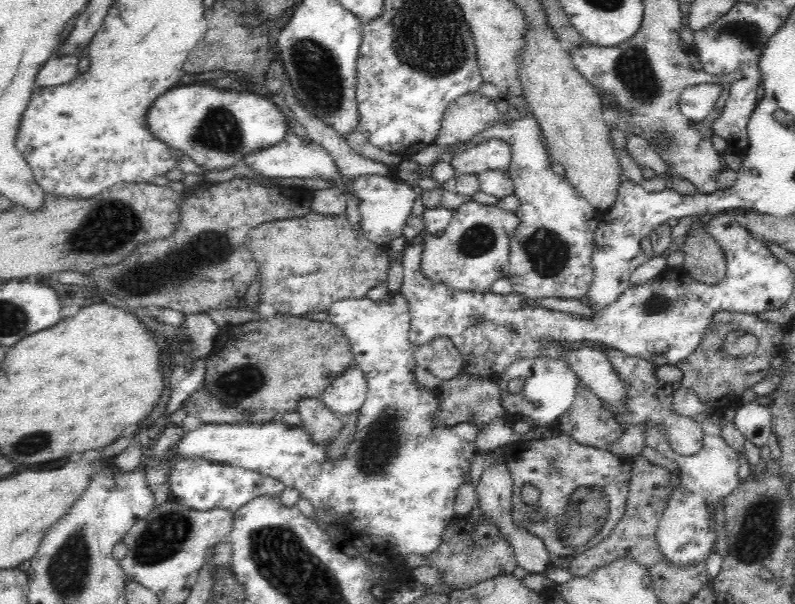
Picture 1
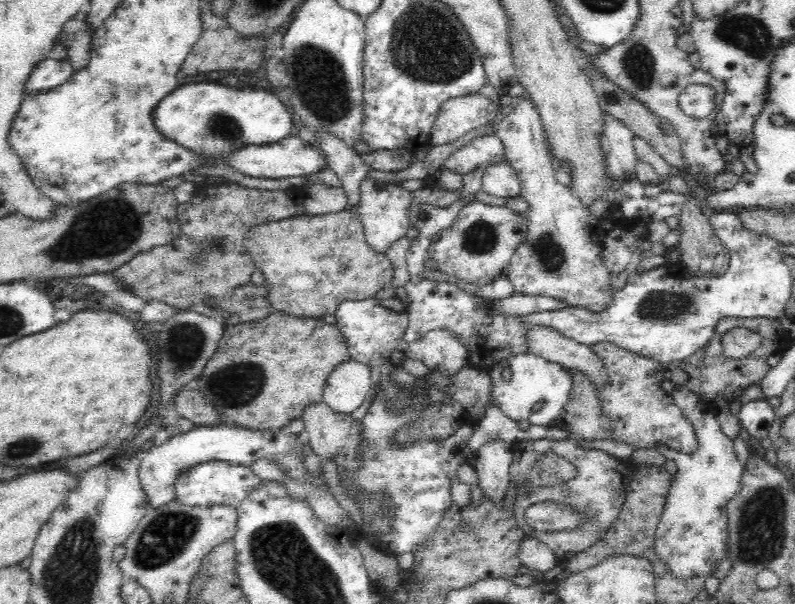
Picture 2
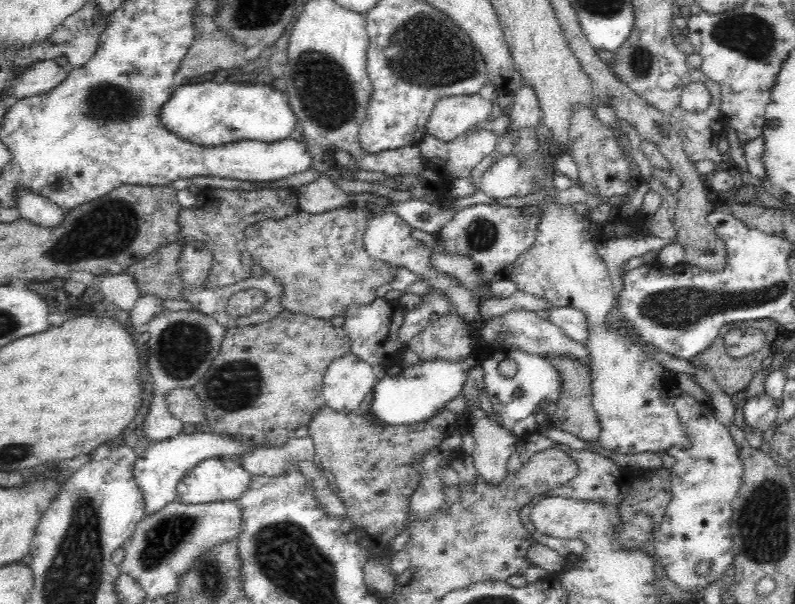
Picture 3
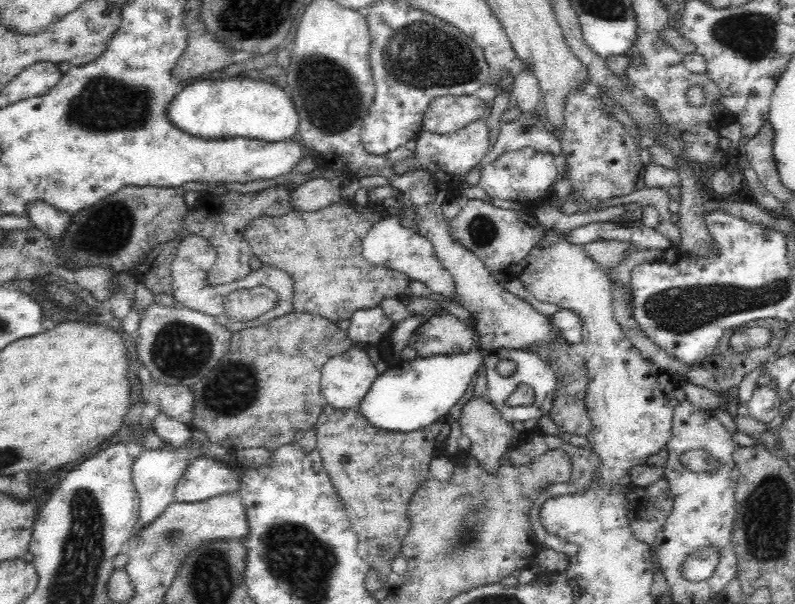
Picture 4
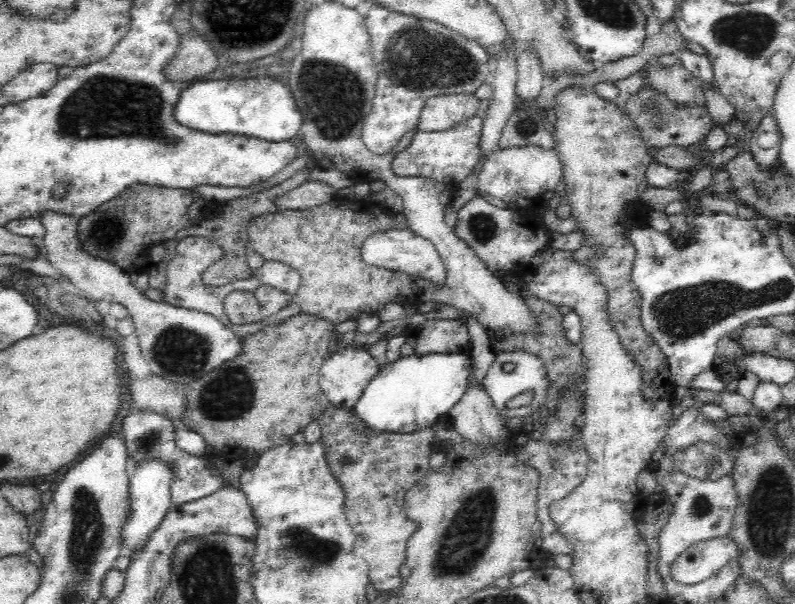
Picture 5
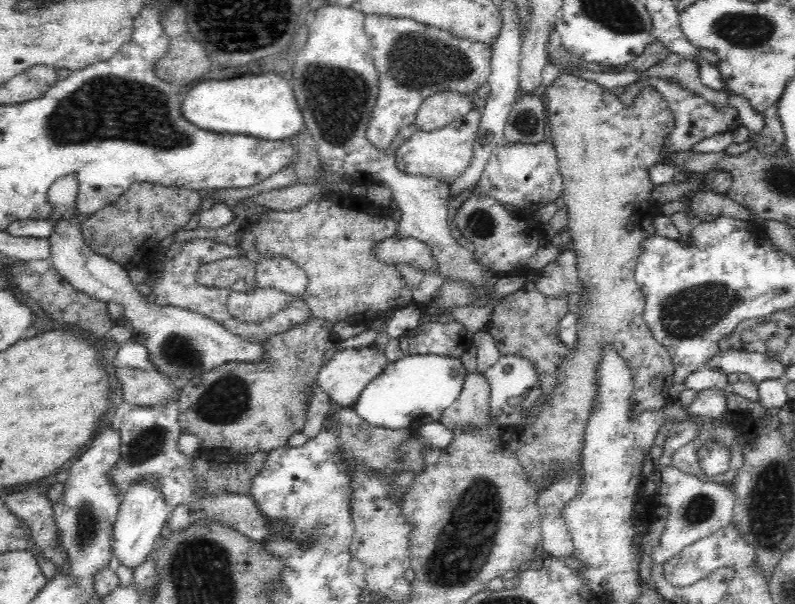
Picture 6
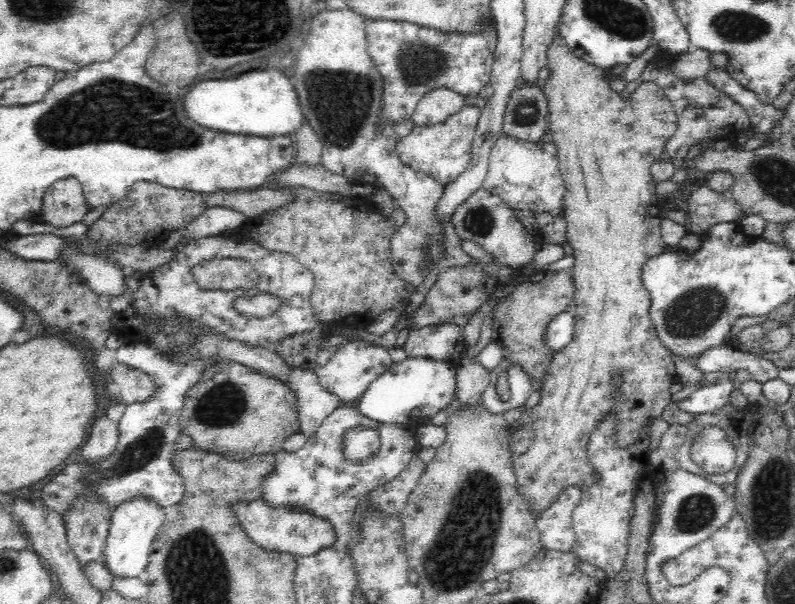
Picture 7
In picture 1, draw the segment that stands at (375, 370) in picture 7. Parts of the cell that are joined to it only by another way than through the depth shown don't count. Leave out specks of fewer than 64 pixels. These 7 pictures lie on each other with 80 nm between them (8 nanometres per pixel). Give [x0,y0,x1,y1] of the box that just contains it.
[320,367,366,417]

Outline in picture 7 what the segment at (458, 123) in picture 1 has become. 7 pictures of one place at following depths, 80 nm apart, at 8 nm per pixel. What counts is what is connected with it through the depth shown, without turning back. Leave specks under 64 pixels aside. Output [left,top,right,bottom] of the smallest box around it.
[413,88,464,127]

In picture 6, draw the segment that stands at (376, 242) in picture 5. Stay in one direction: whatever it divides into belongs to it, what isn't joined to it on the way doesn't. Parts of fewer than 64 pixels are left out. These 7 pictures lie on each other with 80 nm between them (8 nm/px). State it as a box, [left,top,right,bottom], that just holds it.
[374,235,437,271]

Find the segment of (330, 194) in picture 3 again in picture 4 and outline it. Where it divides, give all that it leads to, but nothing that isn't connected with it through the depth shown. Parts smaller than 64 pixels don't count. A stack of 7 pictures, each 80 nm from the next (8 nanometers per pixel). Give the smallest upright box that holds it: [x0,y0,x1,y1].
[292,178,342,213]

